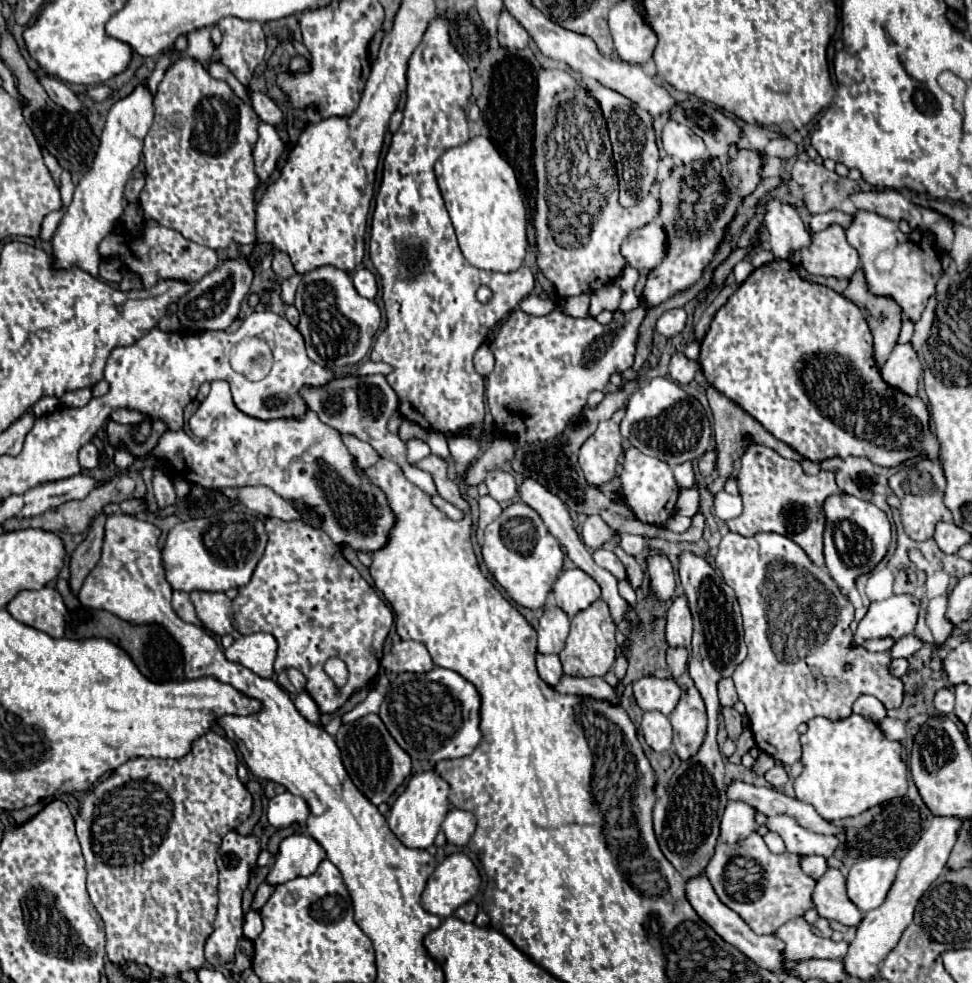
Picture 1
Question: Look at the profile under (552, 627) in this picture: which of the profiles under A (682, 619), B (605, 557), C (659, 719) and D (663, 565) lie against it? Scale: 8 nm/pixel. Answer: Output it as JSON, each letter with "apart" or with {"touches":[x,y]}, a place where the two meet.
{"A":"apart","B":"apart","C":"apart","D":"apart"}

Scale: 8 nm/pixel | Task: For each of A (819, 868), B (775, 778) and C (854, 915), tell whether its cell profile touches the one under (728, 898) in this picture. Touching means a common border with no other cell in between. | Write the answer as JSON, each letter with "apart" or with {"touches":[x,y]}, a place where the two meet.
{"A":{"touches":[804,871]},"B":"apart","C":{"touches":[812,894]}}

